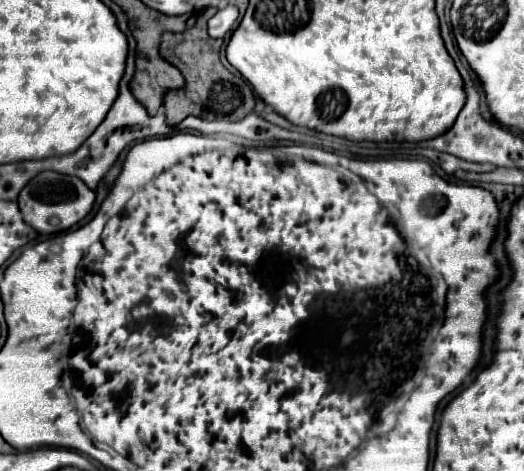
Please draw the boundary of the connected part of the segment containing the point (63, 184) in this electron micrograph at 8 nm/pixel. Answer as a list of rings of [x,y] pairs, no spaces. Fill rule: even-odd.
[[[52,170],[40,172],[36,178],[32,178],[18,196],[18,206],[24,216],[24,222],[28,222],[38,234],[44,236],[70,230],[92,210],[92,204],[94,204],[94,192],[88,186],[84,186],[80,178],[64,176]]]

